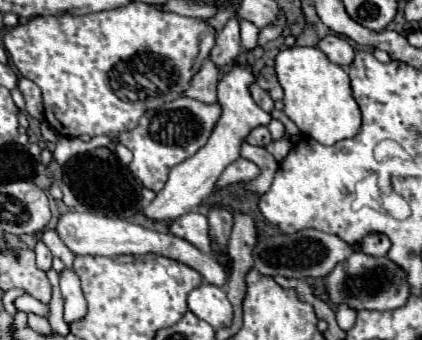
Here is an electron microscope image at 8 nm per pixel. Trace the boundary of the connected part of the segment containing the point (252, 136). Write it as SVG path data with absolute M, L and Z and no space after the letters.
M258 126L254 128L250 134L248 134L248 142L252 146L268 146L272 142L270 138L270 132L268 132L268 126Z

